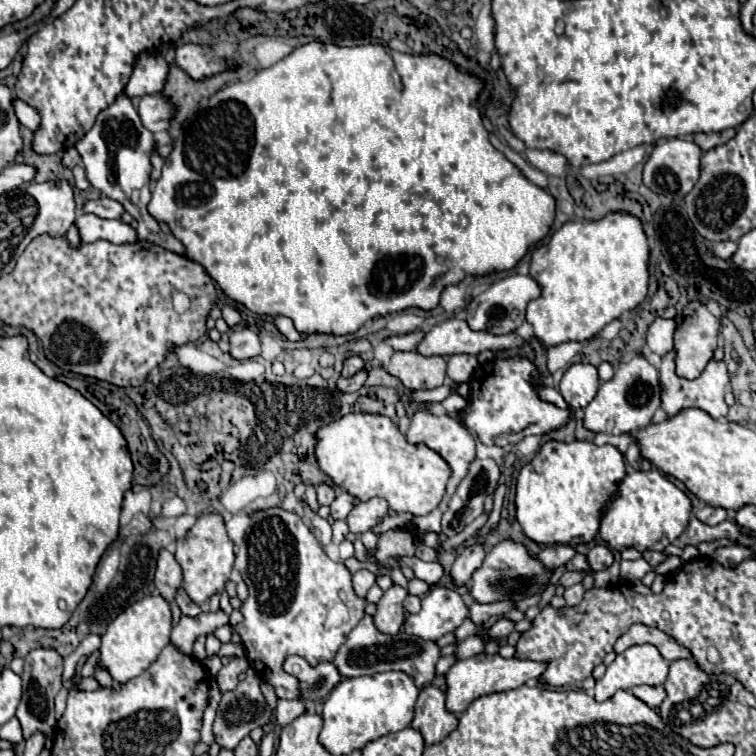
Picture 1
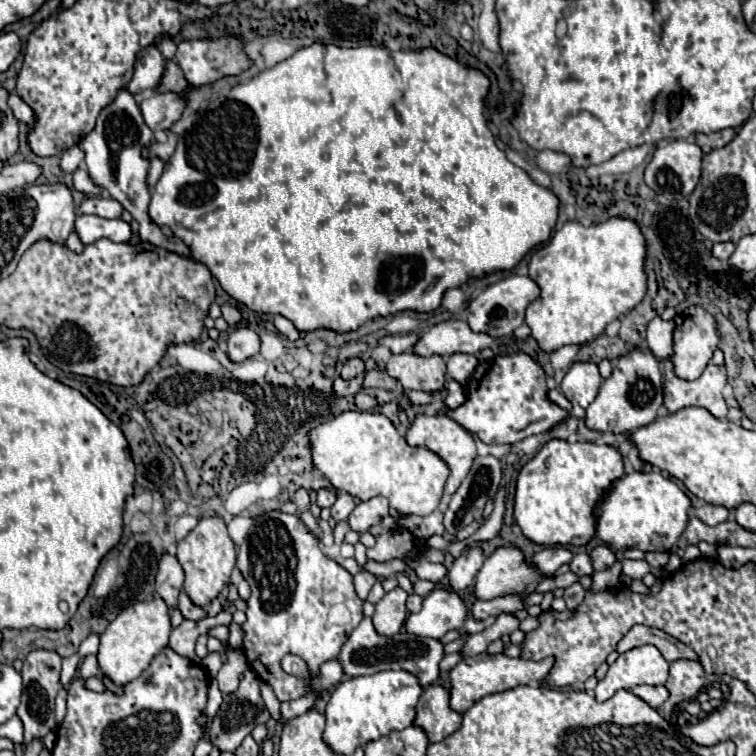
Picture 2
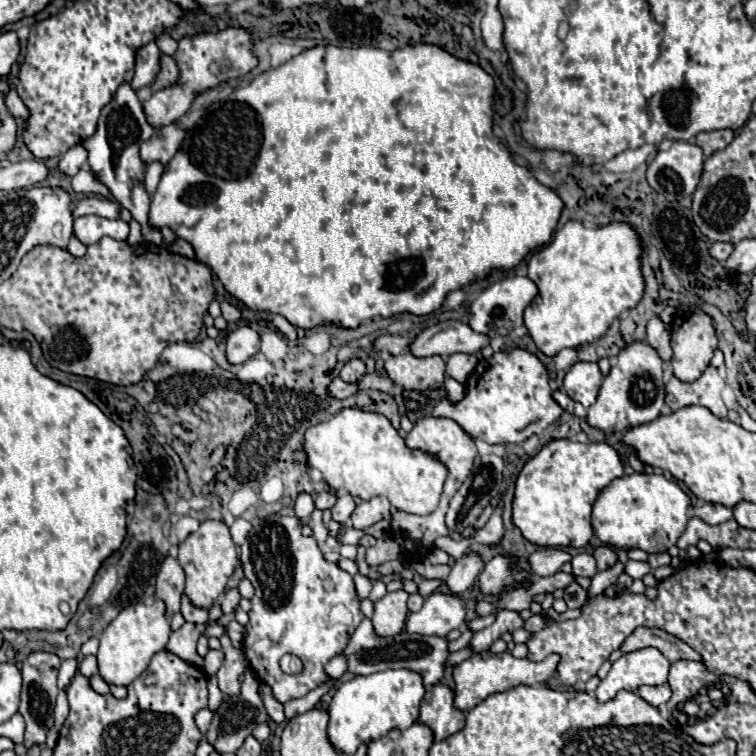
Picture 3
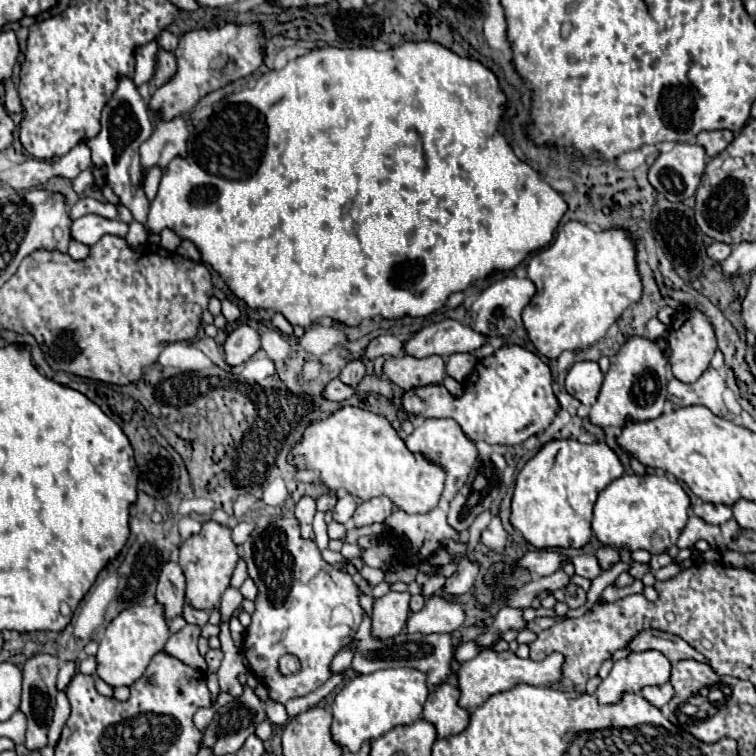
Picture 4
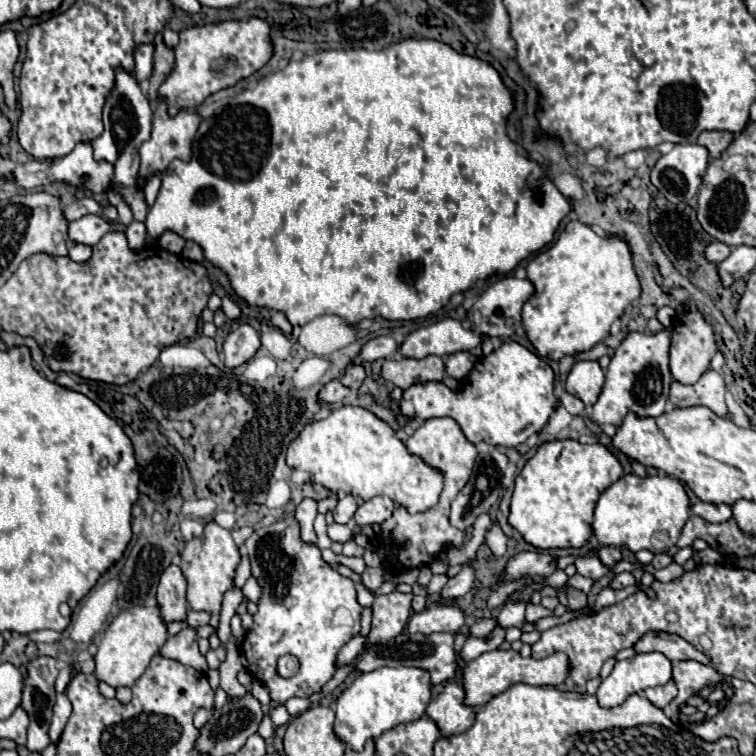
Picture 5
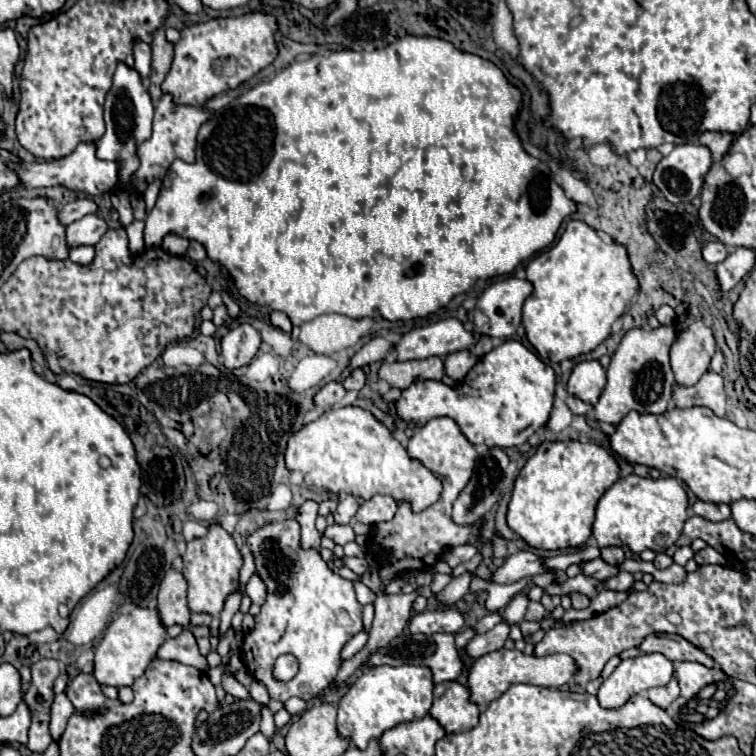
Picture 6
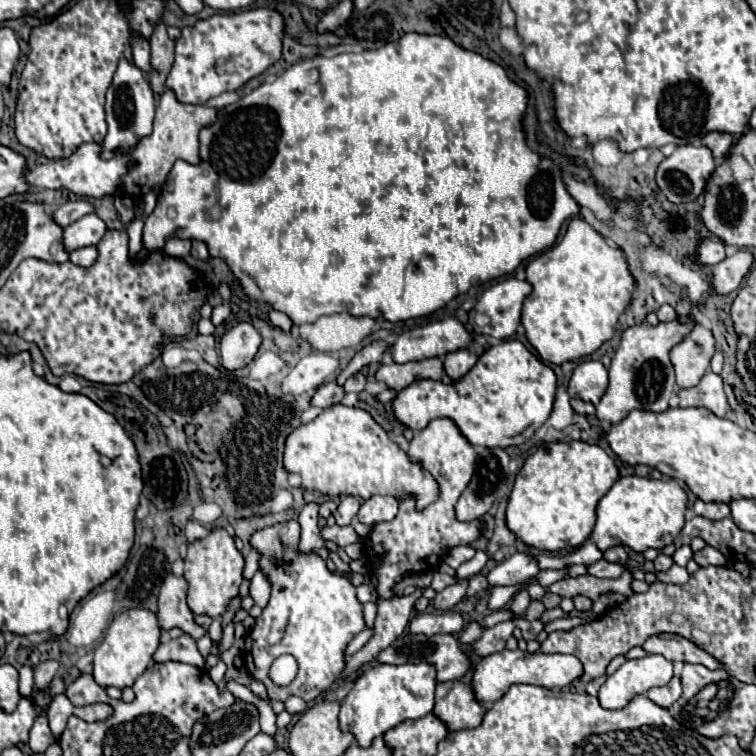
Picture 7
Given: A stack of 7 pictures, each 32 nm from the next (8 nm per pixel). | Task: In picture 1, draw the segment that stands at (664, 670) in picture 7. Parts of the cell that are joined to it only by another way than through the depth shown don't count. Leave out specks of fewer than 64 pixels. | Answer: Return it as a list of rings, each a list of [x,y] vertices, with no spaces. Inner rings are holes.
[[[640,644],[626,648],[606,668],[606,674],[596,680],[596,700],[604,702],[616,690],[630,690],[638,684],[660,686],[668,676],[668,662],[660,656],[656,646]]]

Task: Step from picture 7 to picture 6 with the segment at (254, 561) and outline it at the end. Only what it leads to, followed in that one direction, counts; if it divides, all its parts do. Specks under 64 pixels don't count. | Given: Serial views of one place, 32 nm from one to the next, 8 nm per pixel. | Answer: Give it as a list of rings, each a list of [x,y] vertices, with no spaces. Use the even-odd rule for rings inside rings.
[[[244,552],[242,558],[244,558],[244,562],[242,562],[242,568],[240,568],[240,586],[244,586],[244,584],[248,582],[248,578],[254,574],[252,554],[250,554],[250,552]]]

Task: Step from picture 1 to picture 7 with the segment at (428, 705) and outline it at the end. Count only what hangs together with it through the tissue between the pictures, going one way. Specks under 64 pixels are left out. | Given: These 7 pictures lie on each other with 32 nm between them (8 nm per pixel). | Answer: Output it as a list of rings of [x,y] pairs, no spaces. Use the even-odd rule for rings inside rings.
[[[442,682],[436,688],[436,704],[432,714],[440,718],[450,732],[476,728],[484,716],[484,708],[474,698],[472,686],[462,682]]]

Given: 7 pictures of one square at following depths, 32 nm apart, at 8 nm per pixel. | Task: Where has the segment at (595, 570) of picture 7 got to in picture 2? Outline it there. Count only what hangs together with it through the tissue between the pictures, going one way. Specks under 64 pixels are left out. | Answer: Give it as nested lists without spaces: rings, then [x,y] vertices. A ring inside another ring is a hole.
[[[576,554],[572,560],[570,560],[570,570],[574,572],[574,574],[578,574],[578,576],[590,576],[594,570],[592,570],[592,560],[590,560],[590,556],[588,554]]]

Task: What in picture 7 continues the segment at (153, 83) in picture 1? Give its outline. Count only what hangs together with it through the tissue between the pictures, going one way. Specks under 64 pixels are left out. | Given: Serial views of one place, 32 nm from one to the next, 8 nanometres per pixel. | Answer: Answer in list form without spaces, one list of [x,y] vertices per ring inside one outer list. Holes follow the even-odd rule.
[[[134,34],[132,52],[134,52],[134,64],[146,74],[148,72],[148,64],[150,64],[150,44],[146,40],[142,40],[142,36]]]

